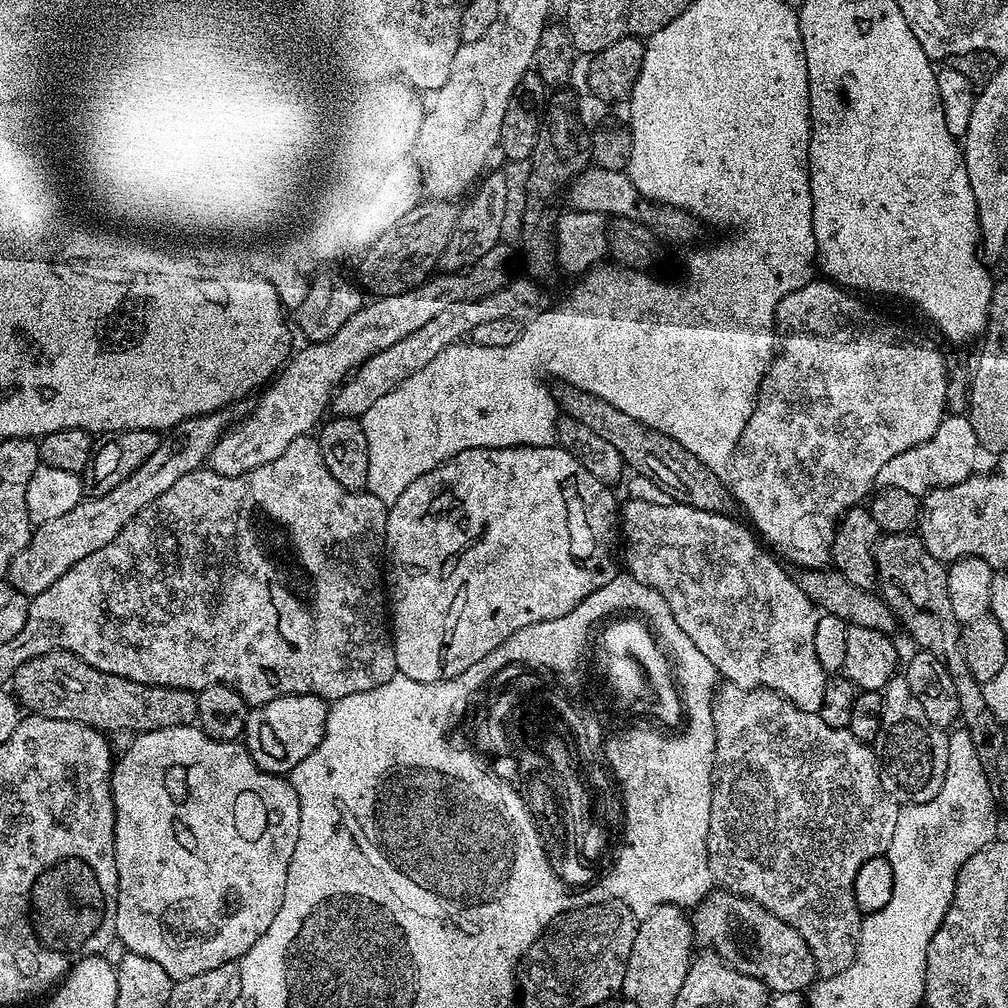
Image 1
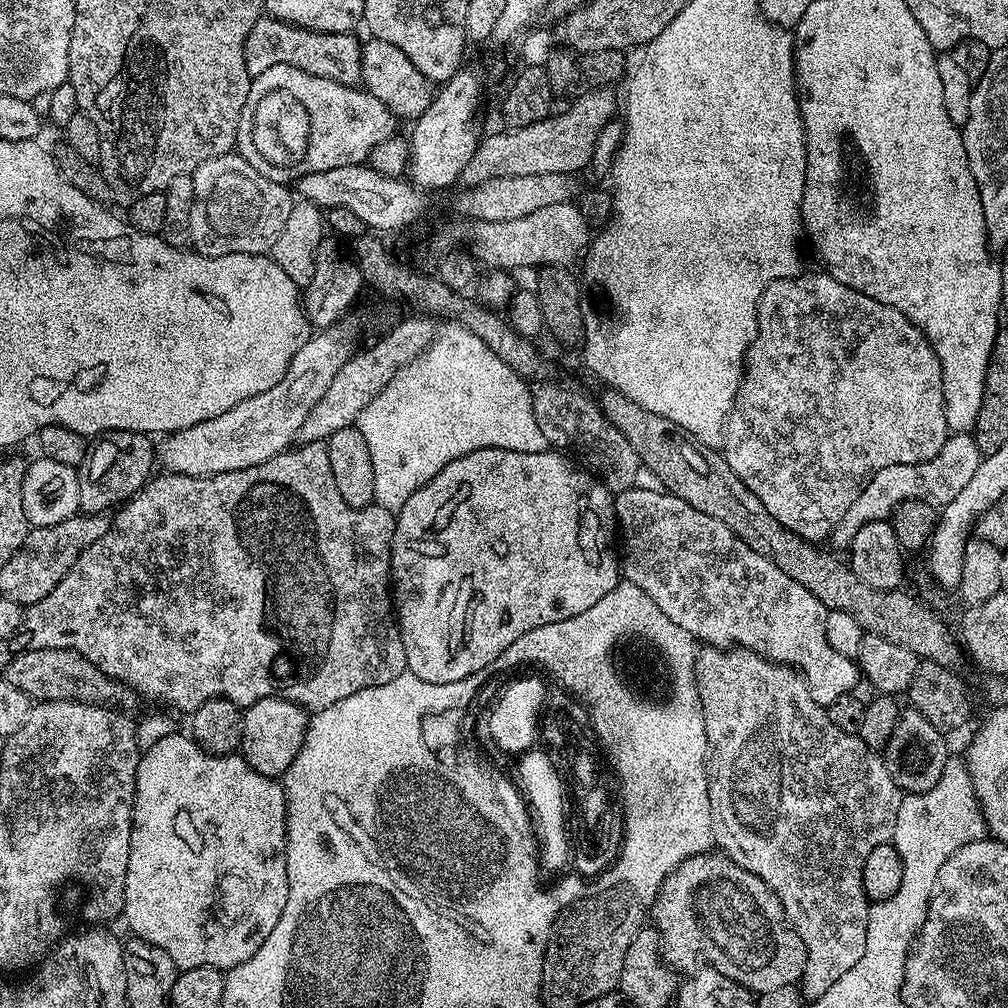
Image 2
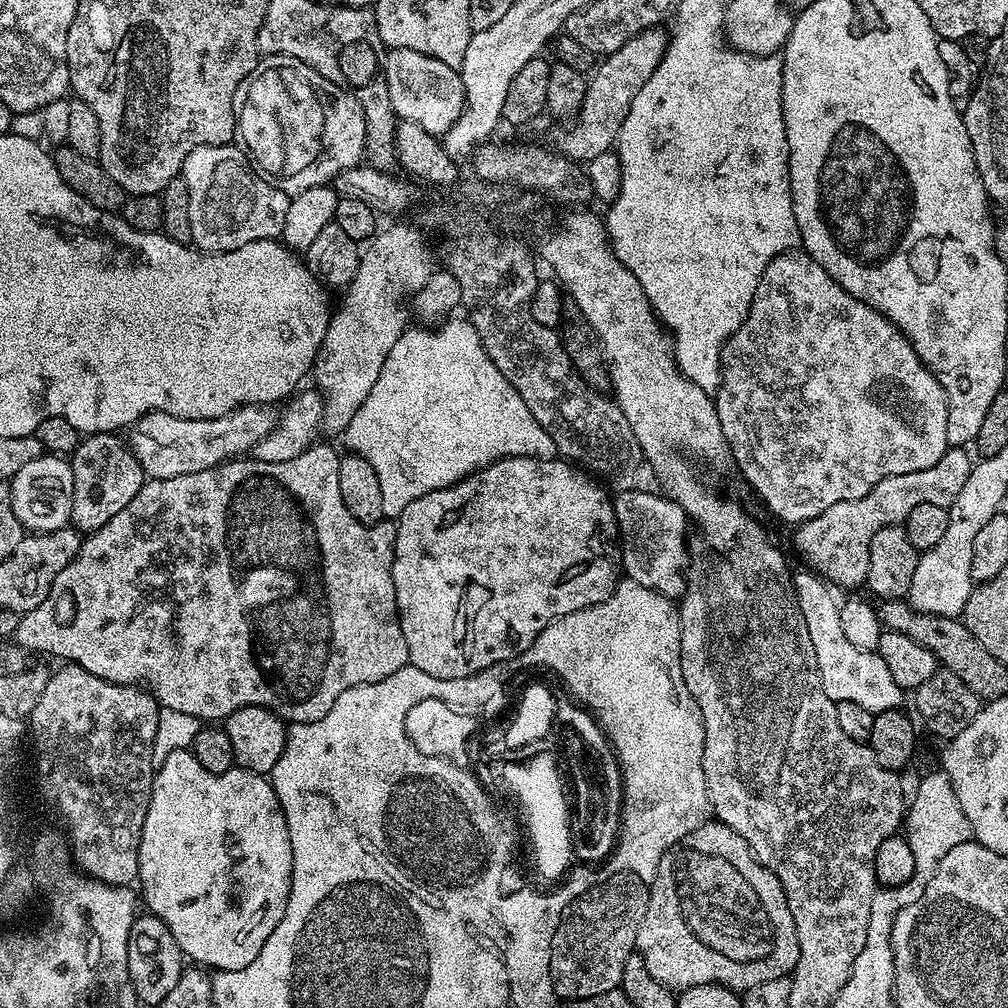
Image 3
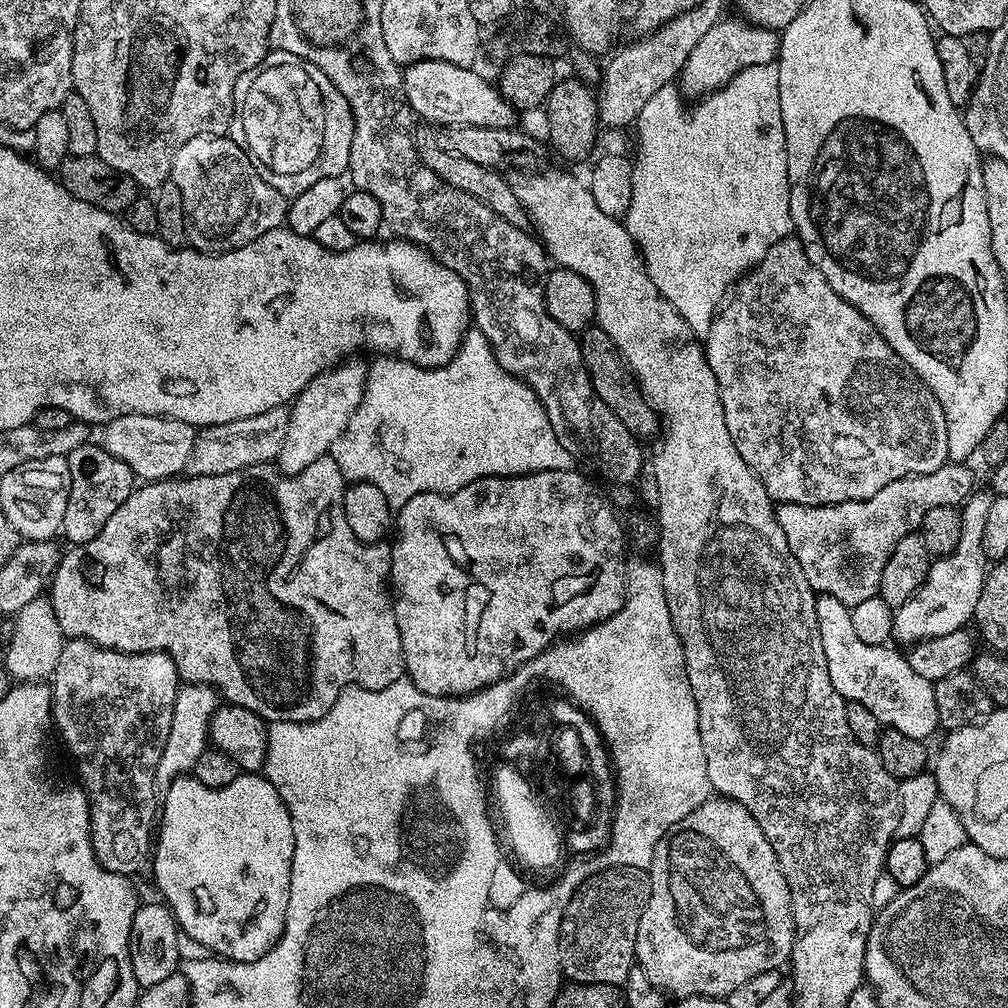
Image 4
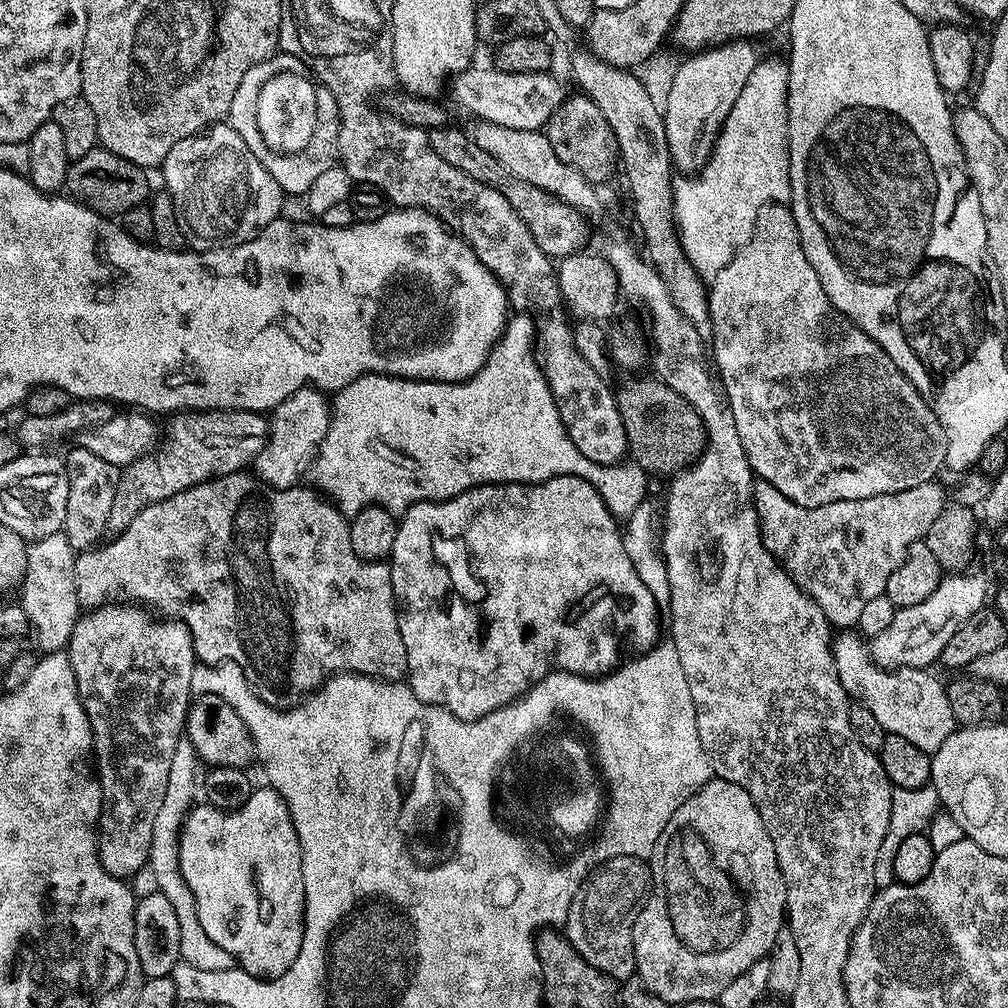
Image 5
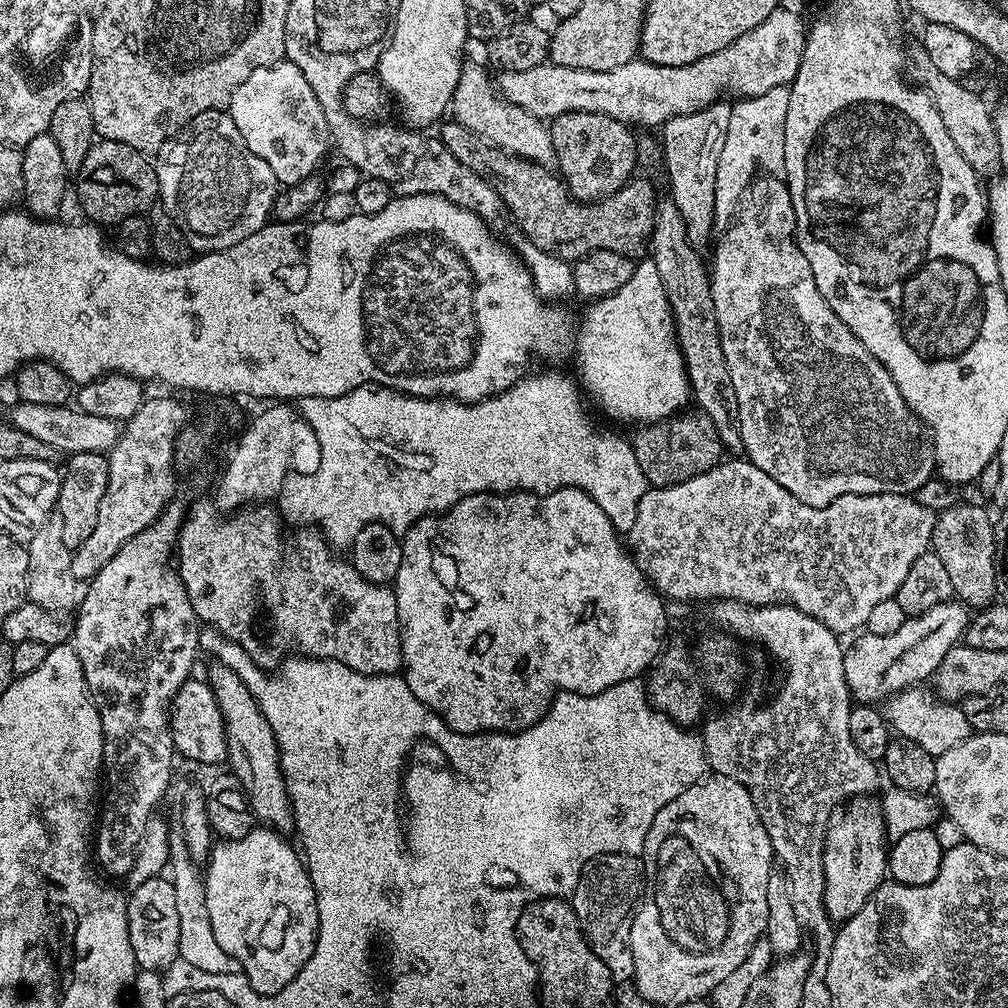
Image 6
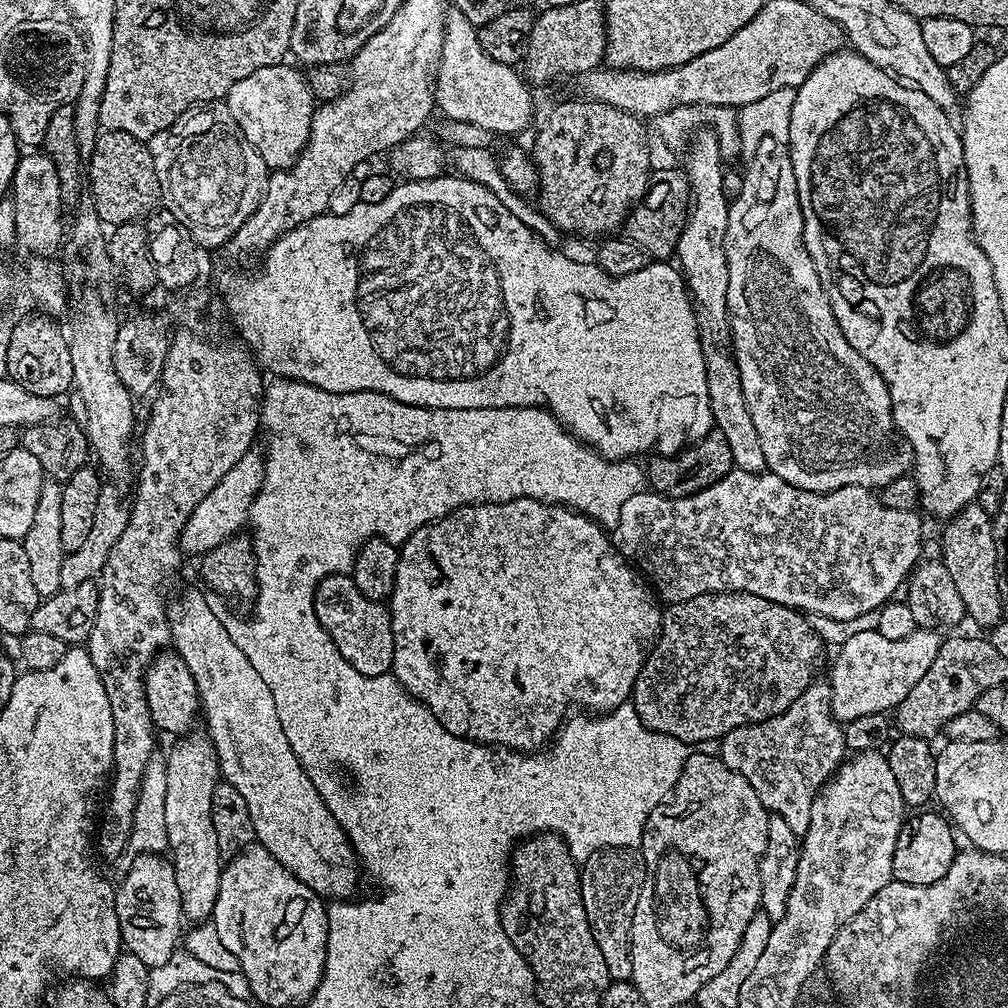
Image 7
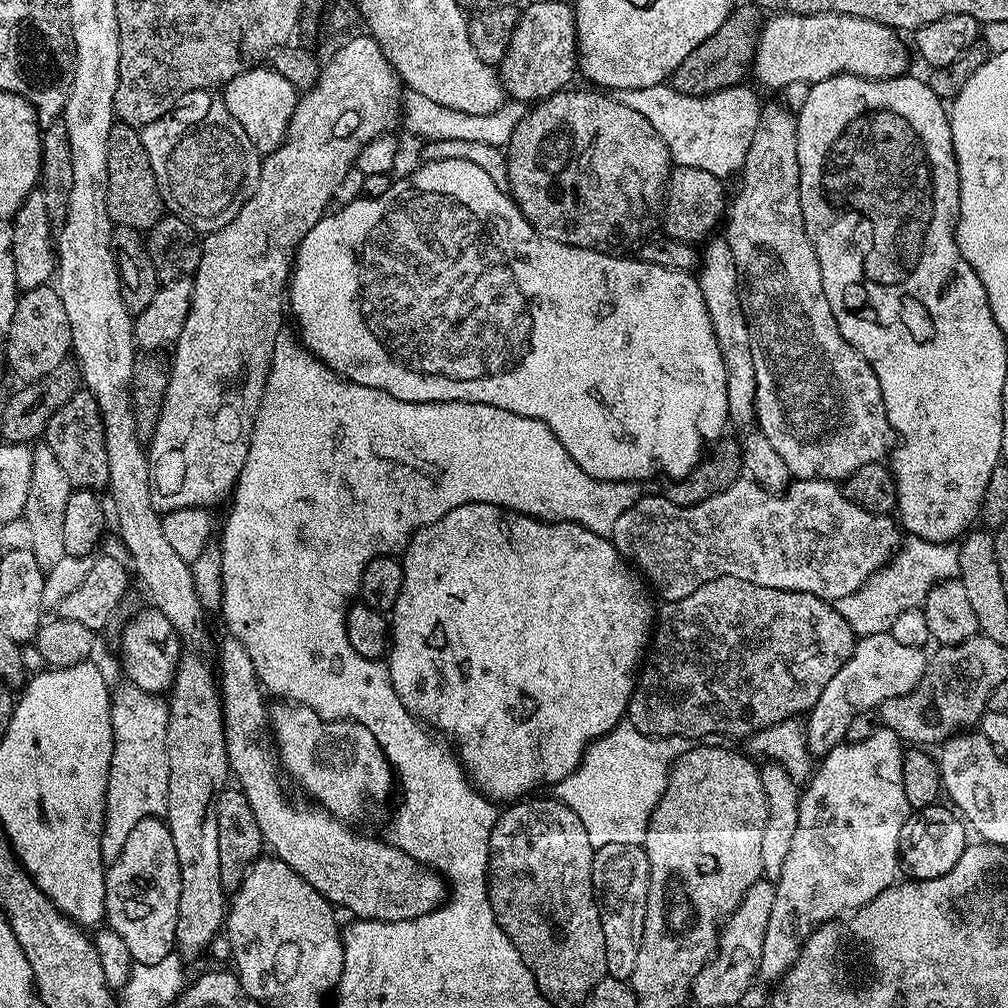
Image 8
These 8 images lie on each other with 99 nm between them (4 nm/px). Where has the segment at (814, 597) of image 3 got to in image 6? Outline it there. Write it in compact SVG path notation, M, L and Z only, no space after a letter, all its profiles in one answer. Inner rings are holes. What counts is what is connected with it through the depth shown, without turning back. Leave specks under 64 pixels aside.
M924 686L905 688L904 691L889 696L882 711L888 718L888 723L897 737L913 740L922 746L931 756L946 754L950 746L970 738L974 733L970 722L966 722L966 714L955 703L941 700L935 691L924 689Z

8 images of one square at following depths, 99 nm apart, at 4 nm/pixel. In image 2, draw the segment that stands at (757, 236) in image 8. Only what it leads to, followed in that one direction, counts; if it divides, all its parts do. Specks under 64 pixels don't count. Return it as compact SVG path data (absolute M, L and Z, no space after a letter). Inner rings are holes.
M823 270L817 272L805 271L799 276L771 280L758 302L758 322L756 323L756 337L752 345L744 354L744 366L740 377L740 389L732 403L728 421L724 427L724 443L722 455L724 461L746 482L746 486L778 518L778 522L786 530L798 534L803 540L821 542L828 540L836 523L844 517L846 510L862 494L862 490L878 474L878 470L886 470L886 466L906 466L926 462L942 450L948 441L950 429L946 422L944 409L944 387L942 386L942 366L938 356L934 354L932 343L894 306L878 302L874 298L866 298L858 290L846 286L829 276Z

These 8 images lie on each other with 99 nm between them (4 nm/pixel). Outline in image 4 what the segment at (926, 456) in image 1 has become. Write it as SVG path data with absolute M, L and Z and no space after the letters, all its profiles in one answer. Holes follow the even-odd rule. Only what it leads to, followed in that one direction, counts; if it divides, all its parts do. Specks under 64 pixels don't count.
M949 462L930 474L898 478L865 500L822 506L776 504L786 542L813 592L838 598L848 609L878 595L882 570L894 546L913 535L934 506L960 506L972 495L974 485L968 467L964 462Z

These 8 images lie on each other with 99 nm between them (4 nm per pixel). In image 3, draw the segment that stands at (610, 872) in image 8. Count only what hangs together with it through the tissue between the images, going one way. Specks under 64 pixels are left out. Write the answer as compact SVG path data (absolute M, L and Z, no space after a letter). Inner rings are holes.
M625 870L601 879L591 888L585 888L581 896L568 905L550 946L552 990L561 1001L594 998L594 994L606 994L610 990L620 988L622 970L626 970L626 958L636 952L638 930L642 926L642 918L646 918L648 890L649 885L645 877Z

